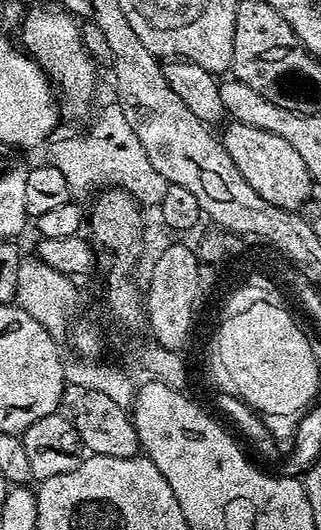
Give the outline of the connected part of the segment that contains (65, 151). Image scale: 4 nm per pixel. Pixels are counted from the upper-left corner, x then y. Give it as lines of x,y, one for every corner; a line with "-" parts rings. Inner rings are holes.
110,70
101,71
92,93
93,109
98,110
98,118
83,135
54,138
45,144
27,149
28,164
52,166
64,175
71,191
120,189
127,192
139,205
157,207
169,183
150,166
145,158
134,132
124,119
116,98
115,78

